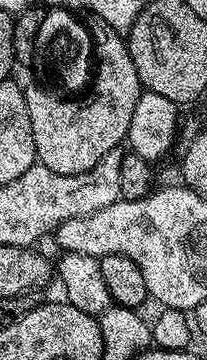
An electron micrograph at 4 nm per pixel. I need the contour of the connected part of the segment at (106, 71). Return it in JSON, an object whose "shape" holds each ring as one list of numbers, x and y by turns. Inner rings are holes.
{"shape":[[105,23,93,26,92,33,96,46,96,72,92,77,92,88,83,101,57,101,46,89,26,89,28,119,32,119,38,161,60,175,92,171,108,151,119,148,126,141,136,99,140,99,144,92,136,75,136,63,132,63,127,38]]}

